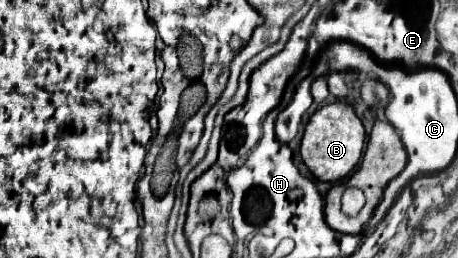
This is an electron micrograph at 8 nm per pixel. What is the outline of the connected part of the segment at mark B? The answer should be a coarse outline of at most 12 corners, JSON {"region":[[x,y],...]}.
{"region":[[335,101],[307,121],[301,157],[317,179],[359,163],[365,127]]}

